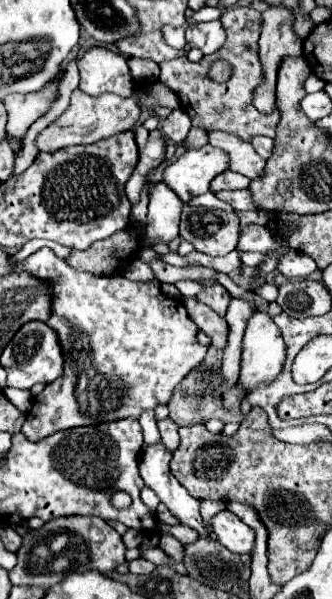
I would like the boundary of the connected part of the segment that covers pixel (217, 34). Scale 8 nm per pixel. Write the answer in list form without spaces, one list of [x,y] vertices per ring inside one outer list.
[[[219,20],[195,22],[185,28],[185,38],[191,48],[199,48],[203,54],[213,54],[225,42],[225,28]]]

